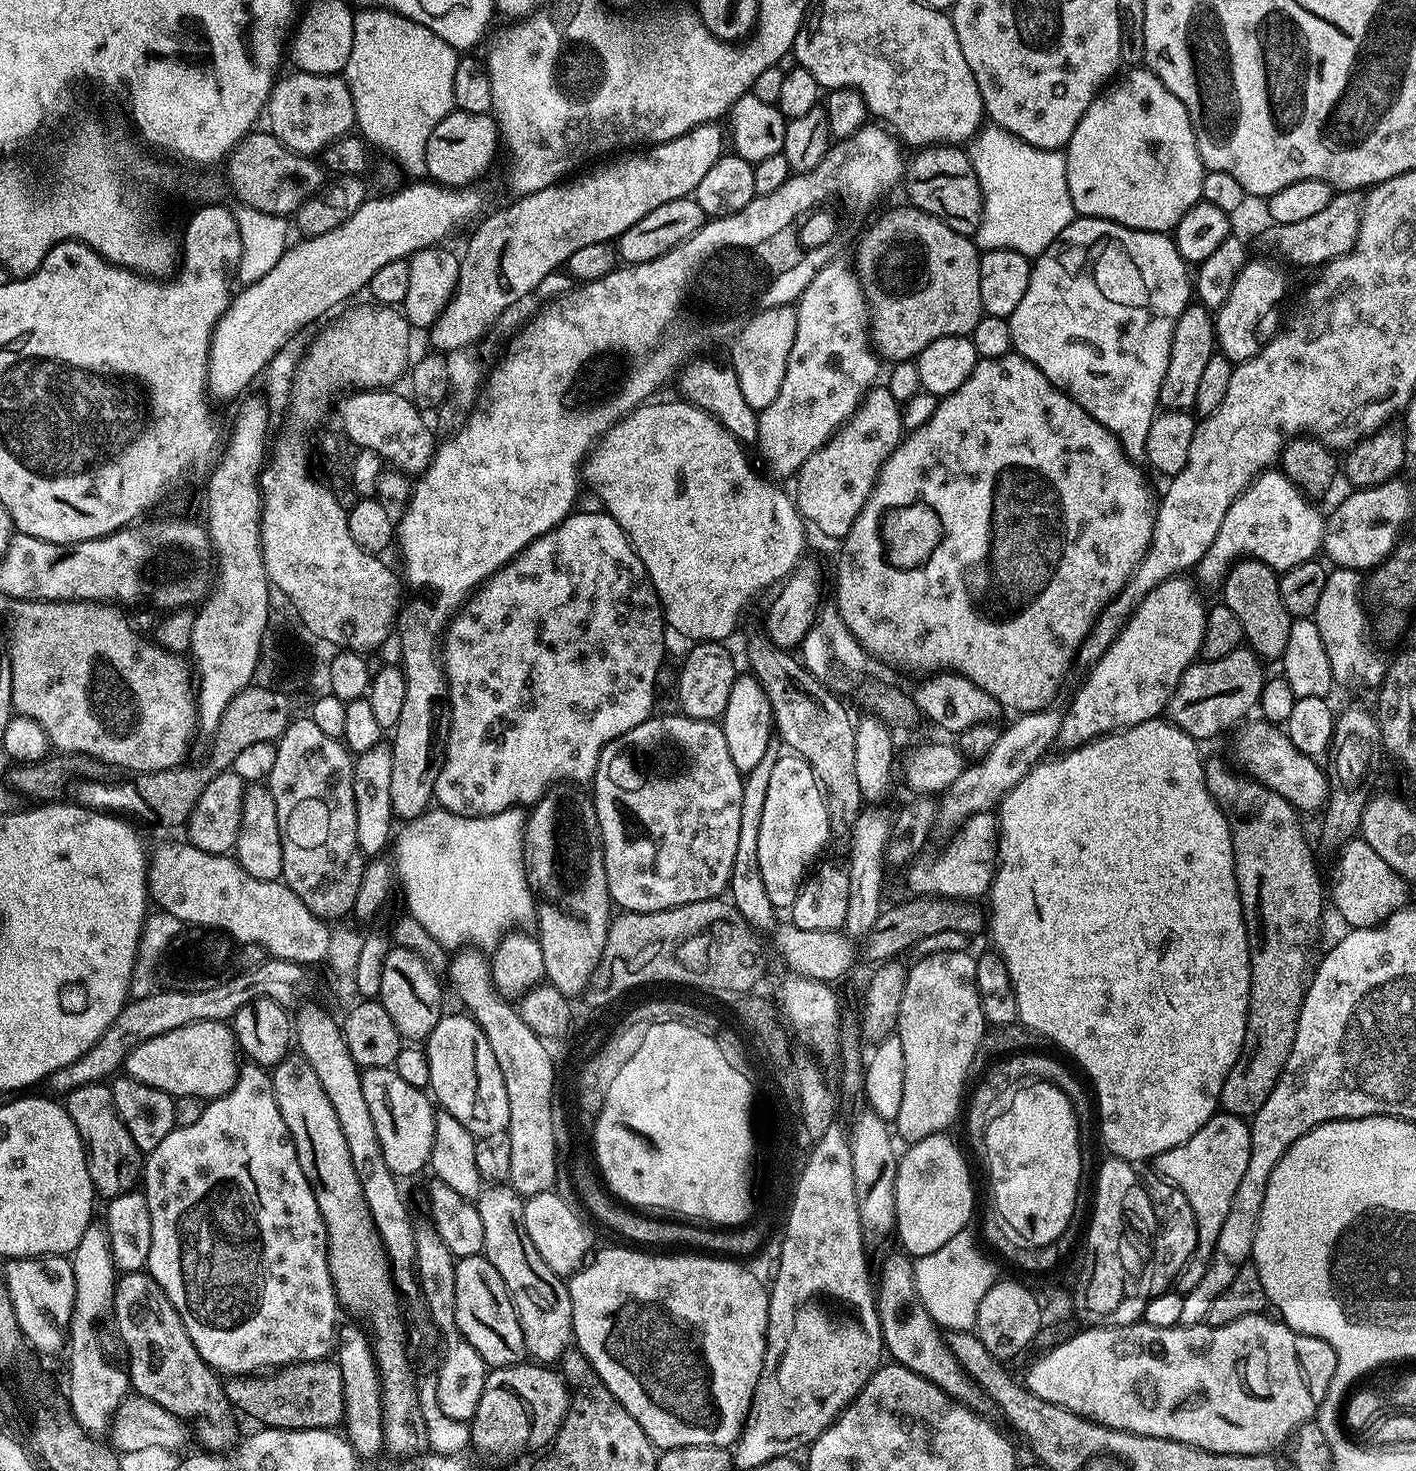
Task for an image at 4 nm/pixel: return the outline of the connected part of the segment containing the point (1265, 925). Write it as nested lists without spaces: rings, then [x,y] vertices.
[[[1210,758],[1204,760],[1206,786],[1210,790],[1212,801],[1227,816],[1228,825],[1232,831],[1234,874],[1242,902],[1244,925],[1248,931],[1248,943],[1254,946],[1251,949],[1250,958],[1246,1038],[1238,1062],[1234,1062],[1230,1074],[1226,1074],[1226,1082],[1222,1086],[1220,1095],[1220,1108],[1232,1116],[1251,1118],[1258,1110],[1262,1110],[1262,1102],[1270,1098],[1270,1090],[1274,1090],[1278,1078],[1284,1073],[1288,1055],[1294,1046],[1300,1005],[1304,1002],[1306,991],[1304,970],[1308,962],[1308,943],[1316,932],[1316,922],[1320,918],[1326,890],[1320,886],[1319,870],[1312,865],[1312,848],[1308,845],[1303,830],[1300,829],[1296,818],[1297,809],[1274,790],[1262,786],[1257,780],[1239,771],[1236,772],[1231,772],[1220,760],[1210,760]]]

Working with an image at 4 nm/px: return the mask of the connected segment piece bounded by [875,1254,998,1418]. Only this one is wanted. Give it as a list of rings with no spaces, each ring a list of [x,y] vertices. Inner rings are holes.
[[[899,1255],[885,1258],[880,1270],[880,1280],[878,1276],[878,1291],[875,1293],[876,1313],[880,1319],[880,1333],[887,1355],[895,1363],[914,1370],[914,1374],[938,1386],[951,1400],[964,1404],[977,1416],[995,1417],[998,1412],[996,1403],[965,1373],[954,1354],[950,1354],[936,1321],[924,1309],[916,1287],[913,1286],[913,1261],[907,1255]]]

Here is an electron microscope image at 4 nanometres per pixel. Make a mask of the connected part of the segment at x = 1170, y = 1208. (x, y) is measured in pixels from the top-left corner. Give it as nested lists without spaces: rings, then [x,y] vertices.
[[[1145,1175],[1142,1183],[1156,1215],[1156,1230],[1151,1241],[1150,1290],[1153,1296],[1157,1296],[1169,1291],[1180,1271],[1188,1265],[1189,1258],[1194,1254],[1194,1246],[1198,1242],[1198,1226],[1194,1222],[1194,1210],[1190,1210],[1190,1202],[1186,1202],[1186,1194],[1182,1194],[1180,1187],[1159,1175],[1151,1175]]]

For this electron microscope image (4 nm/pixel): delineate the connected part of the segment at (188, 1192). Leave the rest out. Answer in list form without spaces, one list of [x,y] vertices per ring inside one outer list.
[[[245,1063],[239,1069],[236,1084],[224,1096],[209,1099],[202,1110],[202,1118],[194,1126],[176,1128],[153,1152],[147,1153],[142,1164],[142,1191],[150,1210],[150,1254],[146,1272],[165,1292],[166,1298],[173,1304],[189,1335],[190,1342],[197,1348],[205,1363],[220,1374],[252,1374],[257,1370],[272,1370],[277,1366],[295,1364],[305,1360],[322,1360],[333,1351],[334,1337],[338,1332],[336,1324],[336,1291],[328,1273],[328,1235],[318,1202],[314,1202],[314,1190],[298,1166],[298,1154],[292,1141],[286,1122],[274,1102],[271,1075],[265,1069],[251,1063]]]

